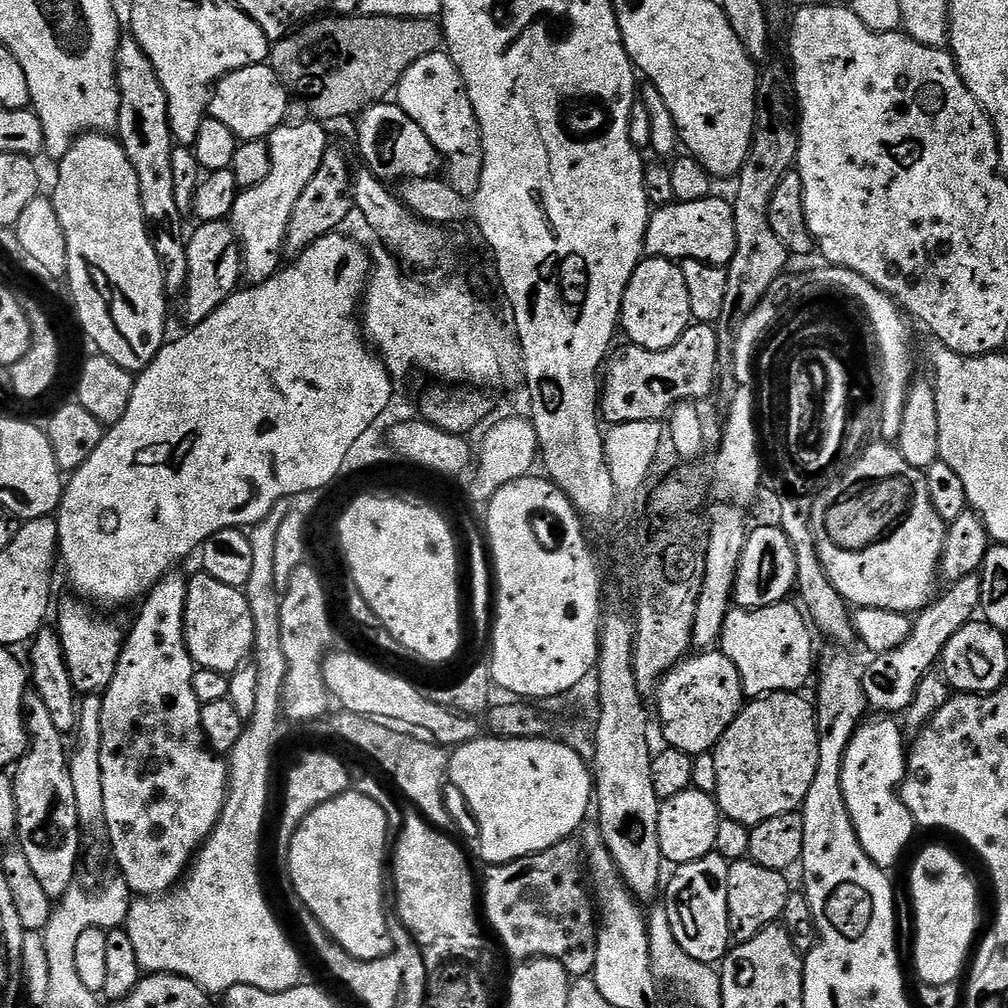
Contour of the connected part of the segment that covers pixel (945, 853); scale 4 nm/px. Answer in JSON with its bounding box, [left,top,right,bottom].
[912,848,978,986]

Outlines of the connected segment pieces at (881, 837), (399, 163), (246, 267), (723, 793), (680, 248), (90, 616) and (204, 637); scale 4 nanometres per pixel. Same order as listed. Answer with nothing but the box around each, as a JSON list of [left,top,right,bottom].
[[840,719,918,870],[355,102,442,182],[230,119,330,285],[714,692,818,826],[644,194,736,266],[54,598,126,694],[184,574,254,674]]

